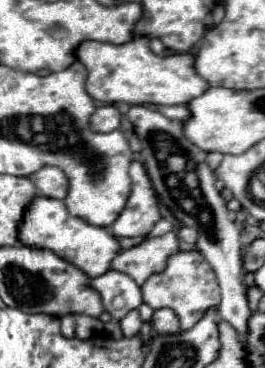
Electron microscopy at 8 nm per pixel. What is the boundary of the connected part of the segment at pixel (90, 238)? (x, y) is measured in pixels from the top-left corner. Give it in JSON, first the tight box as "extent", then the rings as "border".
{"extent":[20,195,120,277],"border":[[[36,195],[36,199],[28,203],[28,211],[24,211],[24,219],[20,223],[20,243],[30,249],[48,249],[60,255],[64,261],[82,269],[88,277],[104,275],[110,269],[110,261],[120,251],[120,243],[108,233],[108,229],[94,227],[70,215],[64,207],[64,201],[48,199],[42,195]]]}

